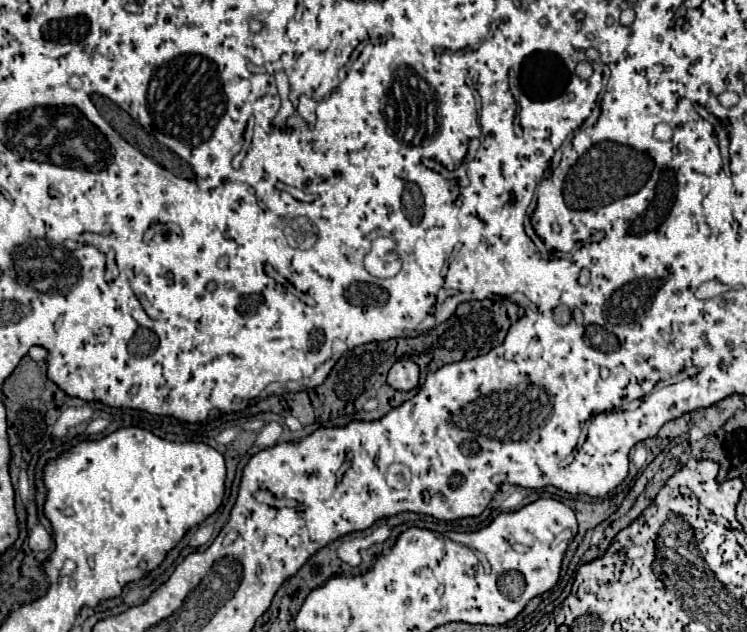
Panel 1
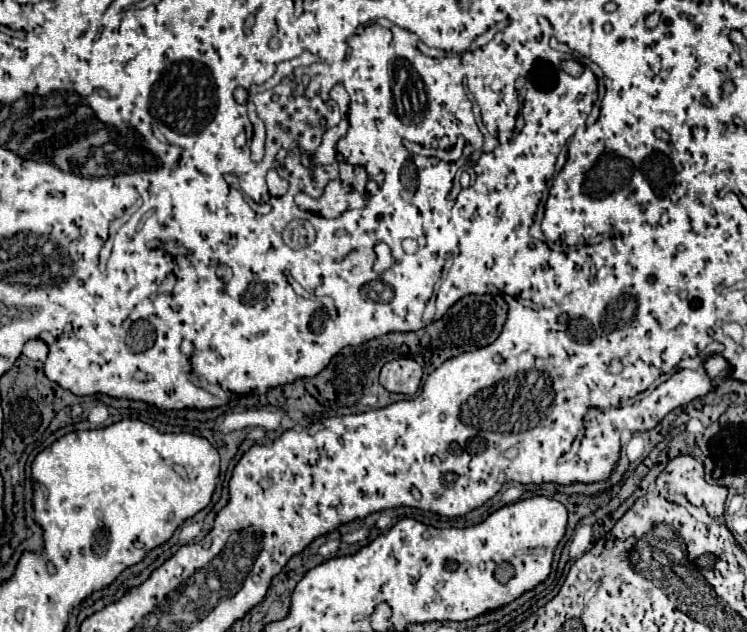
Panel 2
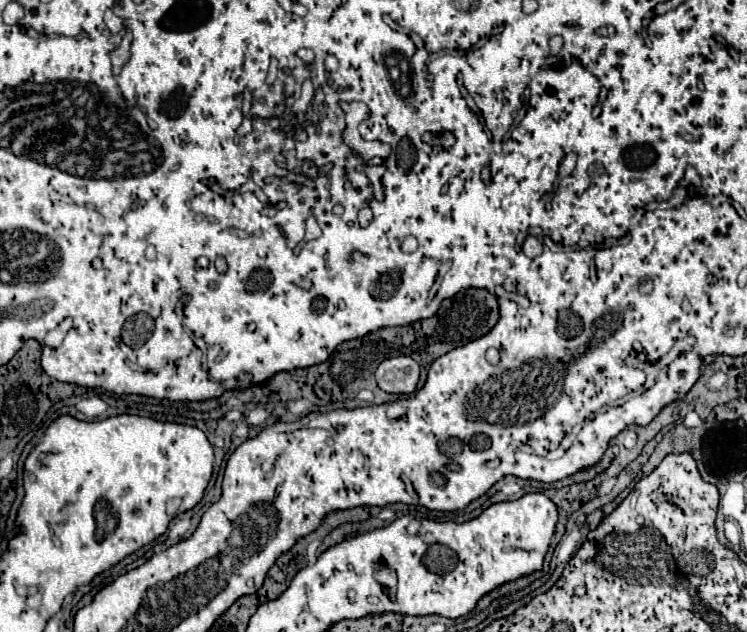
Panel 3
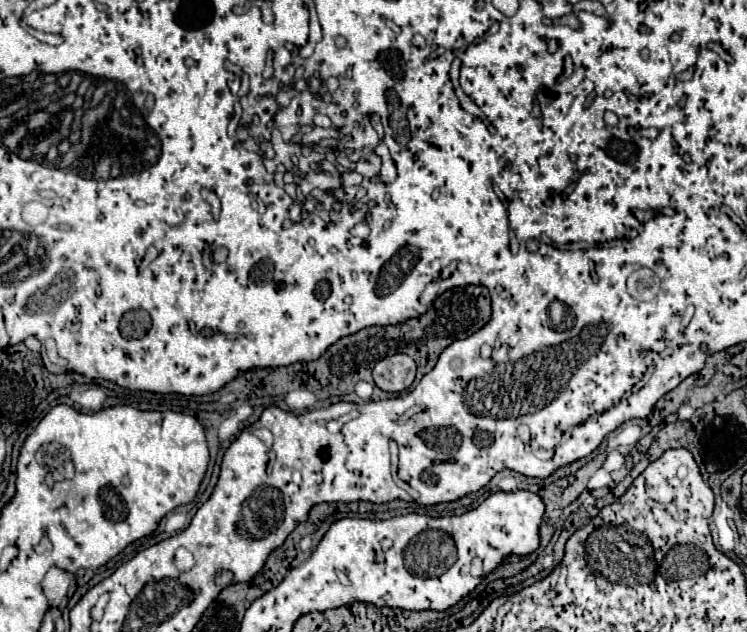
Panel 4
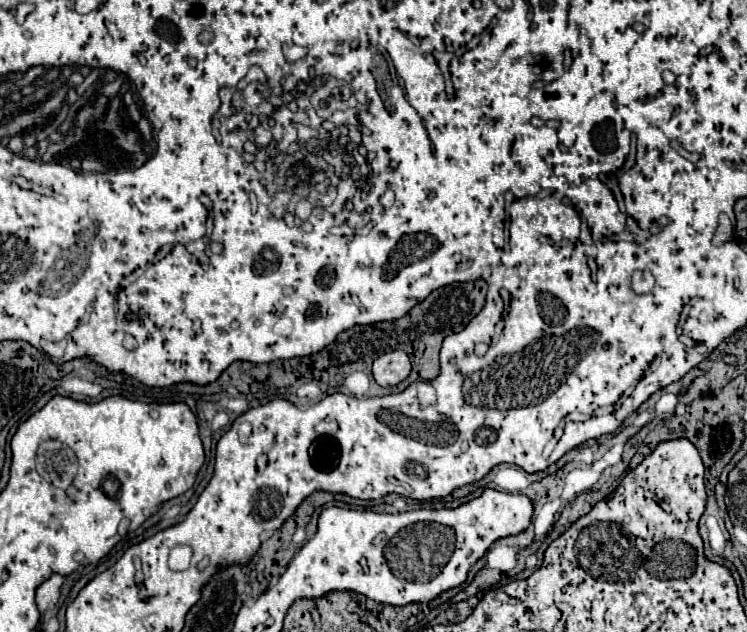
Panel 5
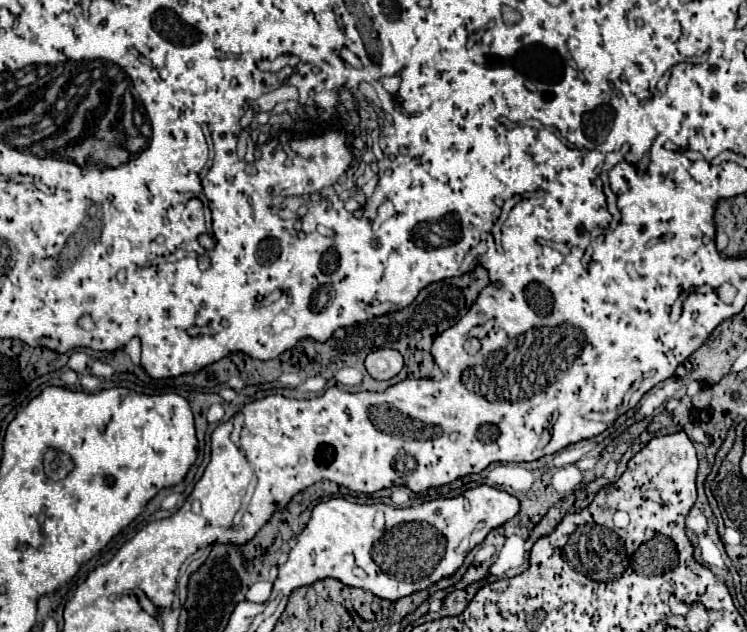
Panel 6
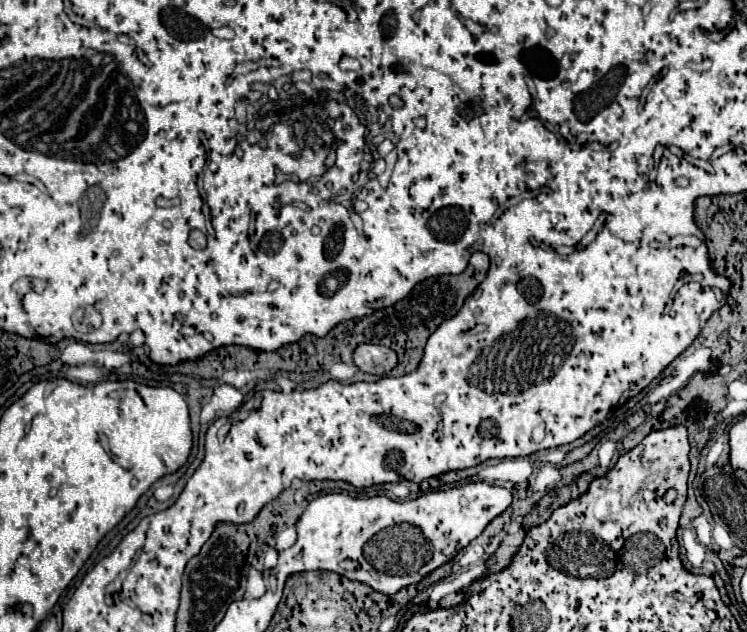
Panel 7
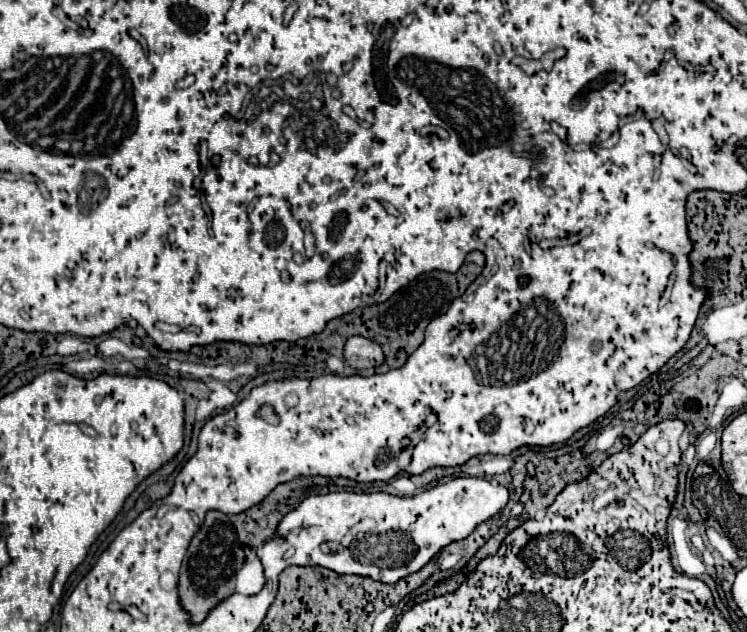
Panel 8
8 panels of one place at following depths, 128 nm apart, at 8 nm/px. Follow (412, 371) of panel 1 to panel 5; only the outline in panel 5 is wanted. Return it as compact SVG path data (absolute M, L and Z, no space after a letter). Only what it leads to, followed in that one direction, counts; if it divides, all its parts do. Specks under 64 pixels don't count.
M394 350L374 360L372 372L374 372L374 380L380 386L398 386L412 372L412 364L406 352Z

